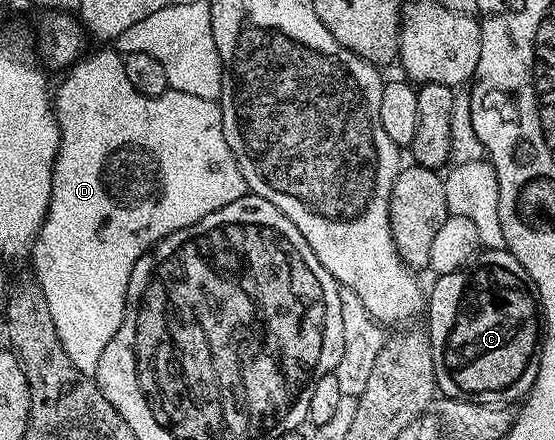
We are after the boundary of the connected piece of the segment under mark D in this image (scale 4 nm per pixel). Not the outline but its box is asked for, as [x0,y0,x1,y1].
[30,47,249,378]

